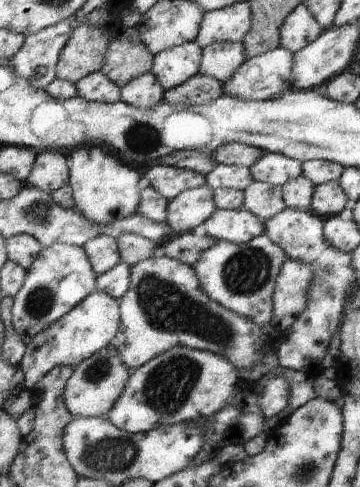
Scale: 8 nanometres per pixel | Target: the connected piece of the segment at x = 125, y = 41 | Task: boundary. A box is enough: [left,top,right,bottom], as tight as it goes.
[101,27,154,88]

